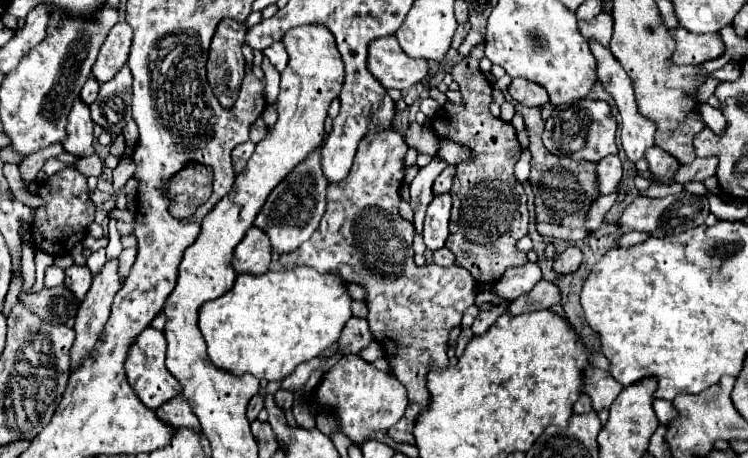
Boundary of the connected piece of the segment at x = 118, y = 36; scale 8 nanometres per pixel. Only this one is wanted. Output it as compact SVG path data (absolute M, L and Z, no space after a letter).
M116 23L106 41L100 47L98 59L92 67L92 75L100 79L100 83L108 81L110 77L114 77L118 73L118 69L122 69L128 61L128 53L130 53L130 45L132 45L132 31L128 23Z

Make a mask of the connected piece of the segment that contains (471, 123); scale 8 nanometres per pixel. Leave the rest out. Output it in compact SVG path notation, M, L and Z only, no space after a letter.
M478 43L470 55L452 67L450 73L460 85L464 103L454 105L448 101L432 119L432 127L438 137L468 145L474 153L472 161L456 165L456 177L450 189L454 207L446 247L456 255L456 265L468 269L480 287L488 287L494 285L508 267L528 263L526 253L516 247L518 239L528 233L528 207L524 187L514 179L514 165L522 149L514 127L488 111L492 87L478 67L482 57L484 43Z

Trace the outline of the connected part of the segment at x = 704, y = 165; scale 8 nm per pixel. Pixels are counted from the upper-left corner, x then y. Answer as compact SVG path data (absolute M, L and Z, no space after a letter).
M696 157L690 165L680 165L678 171L674 173L676 183L688 183L688 181L704 181L716 173L716 157L706 157L700 159Z

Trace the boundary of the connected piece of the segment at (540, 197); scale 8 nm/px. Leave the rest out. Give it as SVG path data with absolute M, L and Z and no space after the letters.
M502 91L506 101L514 105L516 113L522 115L528 139L530 139L530 153L532 153L532 171L530 171L530 185L534 191L534 203L536 203L536 225L538 231L546 237L564 239L570 243L576 243L590 235L586 229L586 219L592 203L600 197L596 191L596 163L592 161L574 161L568 157L556 157L552 155L544 143L542 143L542 131L544 131L544 119L540 115L542 107L526 107L518 101L514 101L508 91Z

